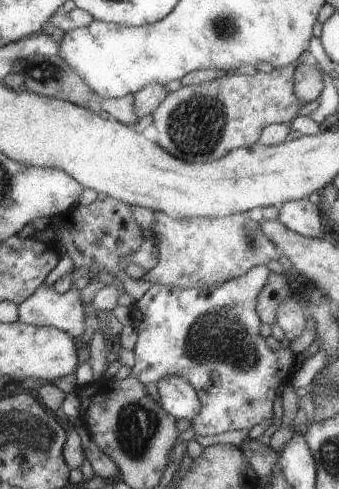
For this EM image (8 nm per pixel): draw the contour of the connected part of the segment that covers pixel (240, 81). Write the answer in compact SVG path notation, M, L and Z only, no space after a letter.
M291 65L277 67L270 73L259 71L253 76L234 71L213 82L169 92L152 114L157 128L156 142L175 158L190 163L213 162L233 148L259 143L266 126L289 124L305 105L295 90L295 72Z

